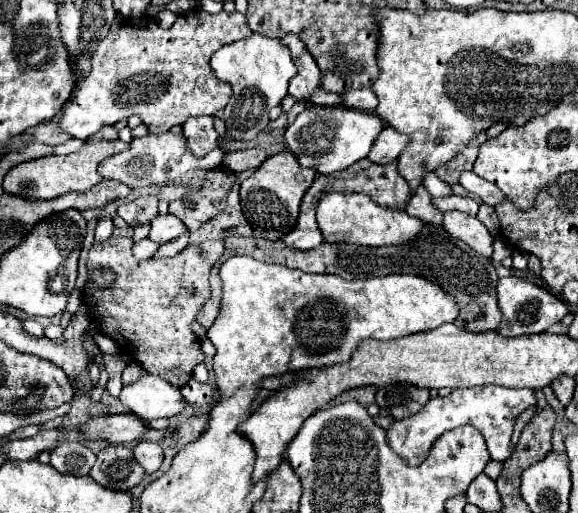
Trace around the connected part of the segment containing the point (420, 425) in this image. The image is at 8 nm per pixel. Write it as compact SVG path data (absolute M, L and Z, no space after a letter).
M476 386L476 388L468 388L468 390L452 390L444 398L436 396L432 400L428 400L428 404L420 412L416 412L414 416L398 420L388 430L388 442L400 458L404 458L410 466L418 466L418 464L424 462L432 442L438 436L448 432L452 426L472 424L484 436L490 458L496 460L496 462L504 462L512 454L512 426L514 426L514 420L518 418L520 412L524 412L532 404L536 404L534 390L528 390L528 388Z

